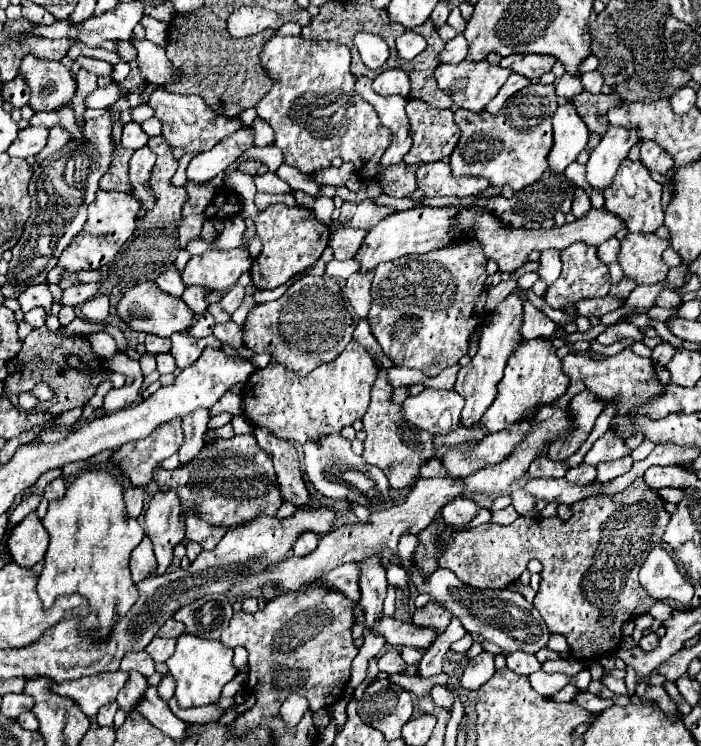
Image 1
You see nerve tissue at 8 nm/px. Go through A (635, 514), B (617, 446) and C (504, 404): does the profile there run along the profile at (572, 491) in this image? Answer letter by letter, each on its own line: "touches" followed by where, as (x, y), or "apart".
A: touches (583, 498)
B: apart
C: apart

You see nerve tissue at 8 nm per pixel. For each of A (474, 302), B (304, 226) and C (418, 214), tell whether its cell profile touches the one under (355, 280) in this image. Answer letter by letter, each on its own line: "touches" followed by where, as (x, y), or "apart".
A: touches (370, 294)
B: apart
C: touches (366, 273)

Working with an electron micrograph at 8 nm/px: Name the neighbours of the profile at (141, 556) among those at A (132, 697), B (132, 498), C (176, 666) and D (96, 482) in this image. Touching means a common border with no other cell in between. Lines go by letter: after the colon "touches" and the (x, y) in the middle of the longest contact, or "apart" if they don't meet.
A: apart
B: apart
C: apart
D: touches (130, 559)

